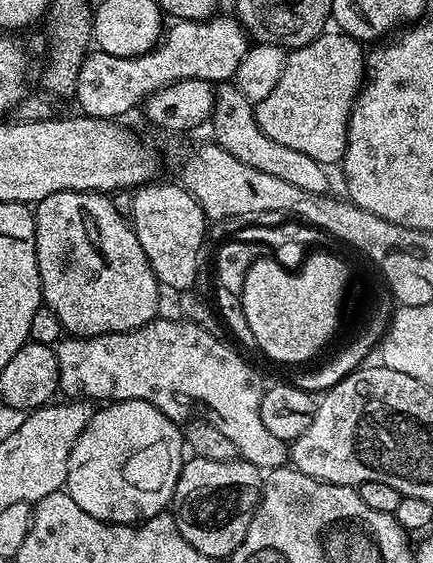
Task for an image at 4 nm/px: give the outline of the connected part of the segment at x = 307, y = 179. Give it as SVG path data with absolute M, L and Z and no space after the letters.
M225 81L215 88L216 96L212 106L211 138L226 149L238 161L258 169L262 173L270 173L273 177L286 181L289 185L298 185L298 189L306 189L306 193L323 195L328 188L328 171L325 164L314 161L314 157L306 157L306 153L298 153L298 149L286 149L286 145L278 145L256 124L256 113L253 103L245 97L235 82Z

